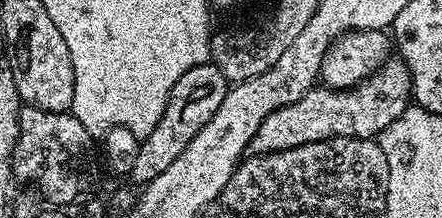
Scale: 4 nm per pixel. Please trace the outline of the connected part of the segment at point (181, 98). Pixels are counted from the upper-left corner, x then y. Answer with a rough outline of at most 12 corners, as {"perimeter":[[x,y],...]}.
{"perimeter":[[212,63],[184,73],[127,174],[159,179],[219,111],[230,84]]}

